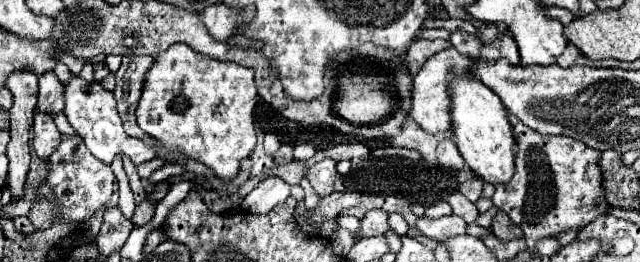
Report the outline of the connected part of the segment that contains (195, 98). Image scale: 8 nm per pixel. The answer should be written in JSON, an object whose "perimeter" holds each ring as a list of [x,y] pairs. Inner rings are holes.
{"perimeter":[[[175,43],[163,51],[151,71],[145,77],[145,87],[137,105],[137,123],[167,151],[177,151],[189,159],[195,159],[209,167],[217,179],[229,183],[237,177],[241,159],[247,159],[255,149],[255,123],[253,111],[257,105],[257,89],[253,81],[253,69],[237,63],[221,63],[195,53],[189,45]]]}

